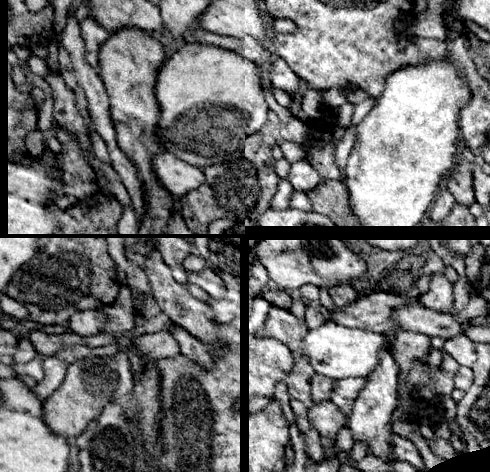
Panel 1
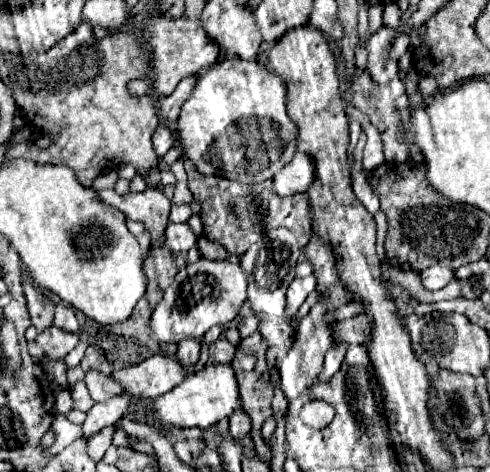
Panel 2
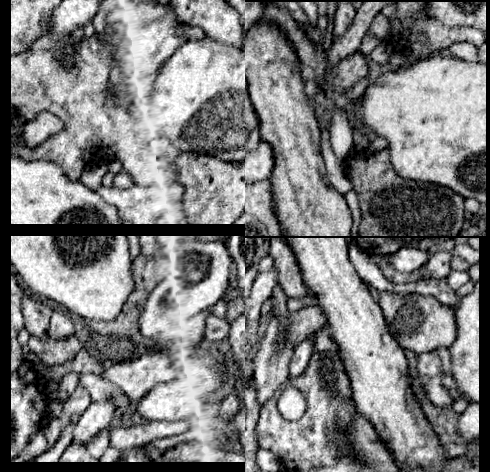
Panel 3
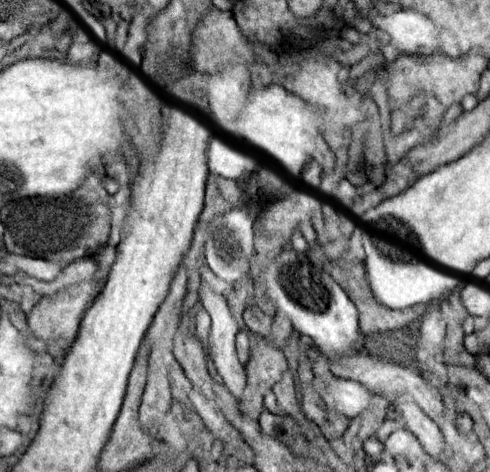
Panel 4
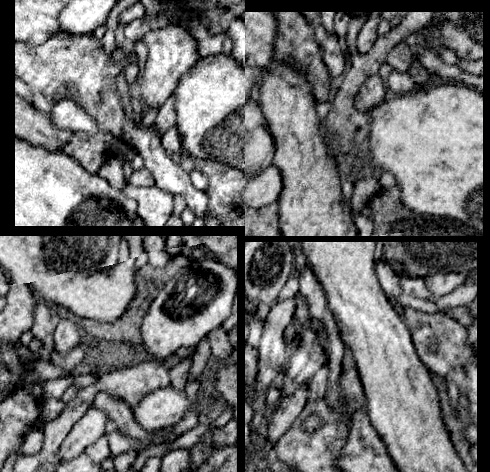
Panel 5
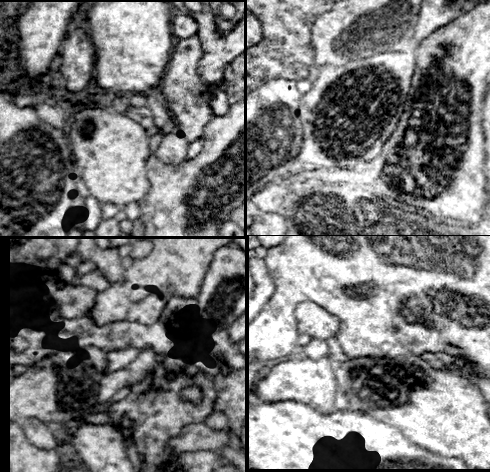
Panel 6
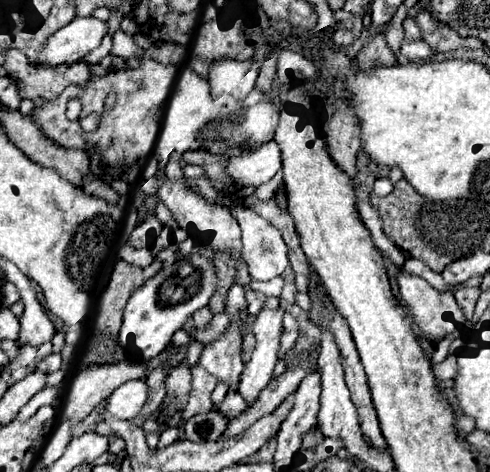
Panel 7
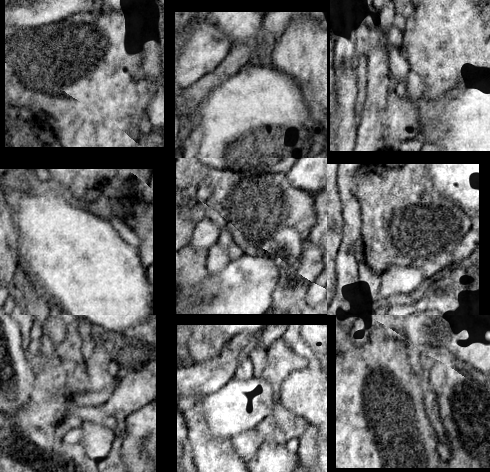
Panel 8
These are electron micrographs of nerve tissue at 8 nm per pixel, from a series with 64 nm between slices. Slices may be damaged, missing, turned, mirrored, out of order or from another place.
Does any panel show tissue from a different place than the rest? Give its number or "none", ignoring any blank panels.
6

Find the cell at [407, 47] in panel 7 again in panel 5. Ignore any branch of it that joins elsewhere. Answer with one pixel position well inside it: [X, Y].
[401, 82]

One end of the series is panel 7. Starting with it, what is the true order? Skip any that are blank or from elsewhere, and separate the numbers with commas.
7, 4, 5, 3, 2, 1, 8

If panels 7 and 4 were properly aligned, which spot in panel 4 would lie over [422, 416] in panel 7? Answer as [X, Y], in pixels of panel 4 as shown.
[73, 417]

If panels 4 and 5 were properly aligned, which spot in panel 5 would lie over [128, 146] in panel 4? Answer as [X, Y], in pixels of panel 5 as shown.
[353, 172]

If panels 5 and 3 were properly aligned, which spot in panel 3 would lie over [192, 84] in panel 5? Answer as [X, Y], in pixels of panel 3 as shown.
[166, 74]

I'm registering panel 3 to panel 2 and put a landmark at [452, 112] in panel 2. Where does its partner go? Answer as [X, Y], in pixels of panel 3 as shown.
[418, 92]

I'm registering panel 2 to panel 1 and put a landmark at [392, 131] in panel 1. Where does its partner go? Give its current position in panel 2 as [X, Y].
[83, 225]

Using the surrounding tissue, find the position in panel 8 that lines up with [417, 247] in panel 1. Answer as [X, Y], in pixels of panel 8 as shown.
[101, 332]

